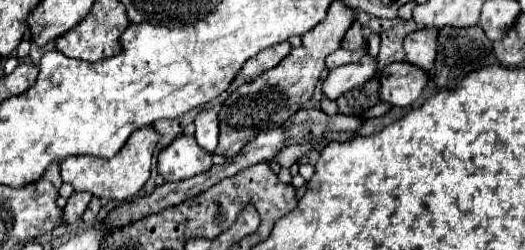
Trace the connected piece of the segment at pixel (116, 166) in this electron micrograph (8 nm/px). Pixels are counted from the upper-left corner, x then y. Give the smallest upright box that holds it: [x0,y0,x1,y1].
[60,126,160,200]

